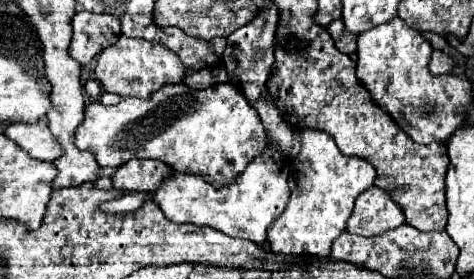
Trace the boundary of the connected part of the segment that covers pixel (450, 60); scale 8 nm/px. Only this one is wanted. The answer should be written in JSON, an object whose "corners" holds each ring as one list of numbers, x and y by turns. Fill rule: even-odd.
{"corners":[[433,50,433,56,431,56,431,62,429,62,429,70,433,74,451,74,455,68,455,58,441,52,441,50]]}

